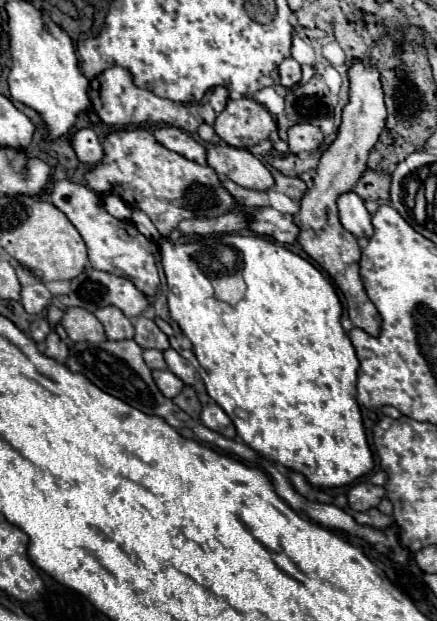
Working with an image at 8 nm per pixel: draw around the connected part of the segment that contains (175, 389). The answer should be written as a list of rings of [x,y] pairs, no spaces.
[[[168,369],[152,371],[152,377],[154,377],[158,389],[162,391],[162,395],[168,397],[168,399],[174,399],[182,391],[182,387],[184,387],[184,383],[172,371],[168,371]]]

